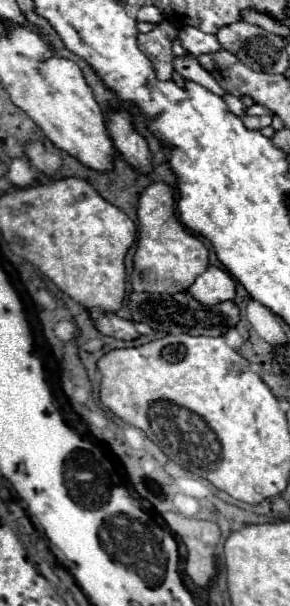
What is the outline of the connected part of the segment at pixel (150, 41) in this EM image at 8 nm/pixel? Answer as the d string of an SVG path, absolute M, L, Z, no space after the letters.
M169 20L159 22L151 32L139 34L139 48L149 56L159 80L169 80L175 72L173 68L173 40L177 38L179 28Z

